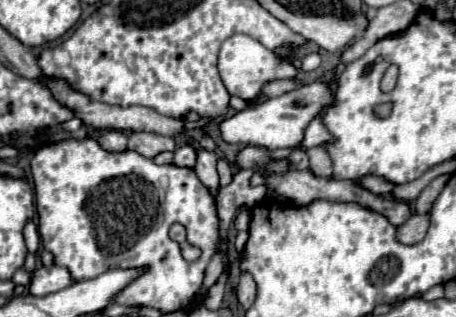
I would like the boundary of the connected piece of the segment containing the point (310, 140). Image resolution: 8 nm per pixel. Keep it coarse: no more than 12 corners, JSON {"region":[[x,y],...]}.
{"region":[[317,115],[305,129],[301,147],[309,149],[319,143],[335,143]]}

